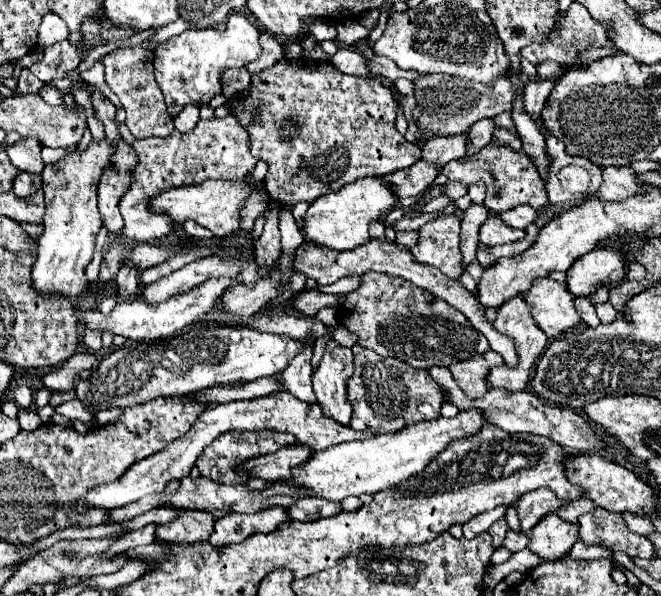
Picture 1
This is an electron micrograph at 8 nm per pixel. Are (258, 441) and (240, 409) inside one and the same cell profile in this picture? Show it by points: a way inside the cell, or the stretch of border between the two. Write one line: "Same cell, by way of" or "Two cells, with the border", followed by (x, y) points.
Two cells, with the border (202, 453), (207, 446), (213, 443), (217, 436), (233, 430), (261, 431), (269, 429), (270, 431), (288, 432), (290, 435), (295, 435), (298, 443)

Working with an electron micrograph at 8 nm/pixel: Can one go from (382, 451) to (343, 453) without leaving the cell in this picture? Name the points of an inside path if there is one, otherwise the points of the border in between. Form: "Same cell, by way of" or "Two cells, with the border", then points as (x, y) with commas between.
Same cell, by way of (362, 453)

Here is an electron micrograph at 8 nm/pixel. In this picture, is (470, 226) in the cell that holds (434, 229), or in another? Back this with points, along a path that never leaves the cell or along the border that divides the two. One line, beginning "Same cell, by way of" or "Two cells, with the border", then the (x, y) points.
Two cells, with the border (461, 220), (459, 250), (461, 253), (462, 269), (464, 271)

